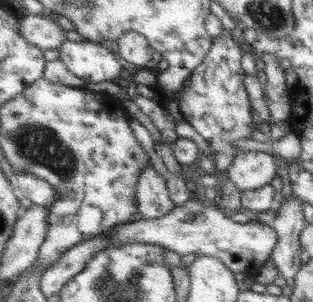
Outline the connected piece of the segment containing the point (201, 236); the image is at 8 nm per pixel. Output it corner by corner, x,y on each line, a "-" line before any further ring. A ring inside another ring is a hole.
192,195
181,207
173,207
167,214
153,219
141,219
135,223
119,224
111,235
110,246
121,244
159,244
177,255
196,253
215,257
233,273
243,273
255,278
259,268
269,260
271,249
277,241
277,234
271,226
249,221
233,222
218,207

